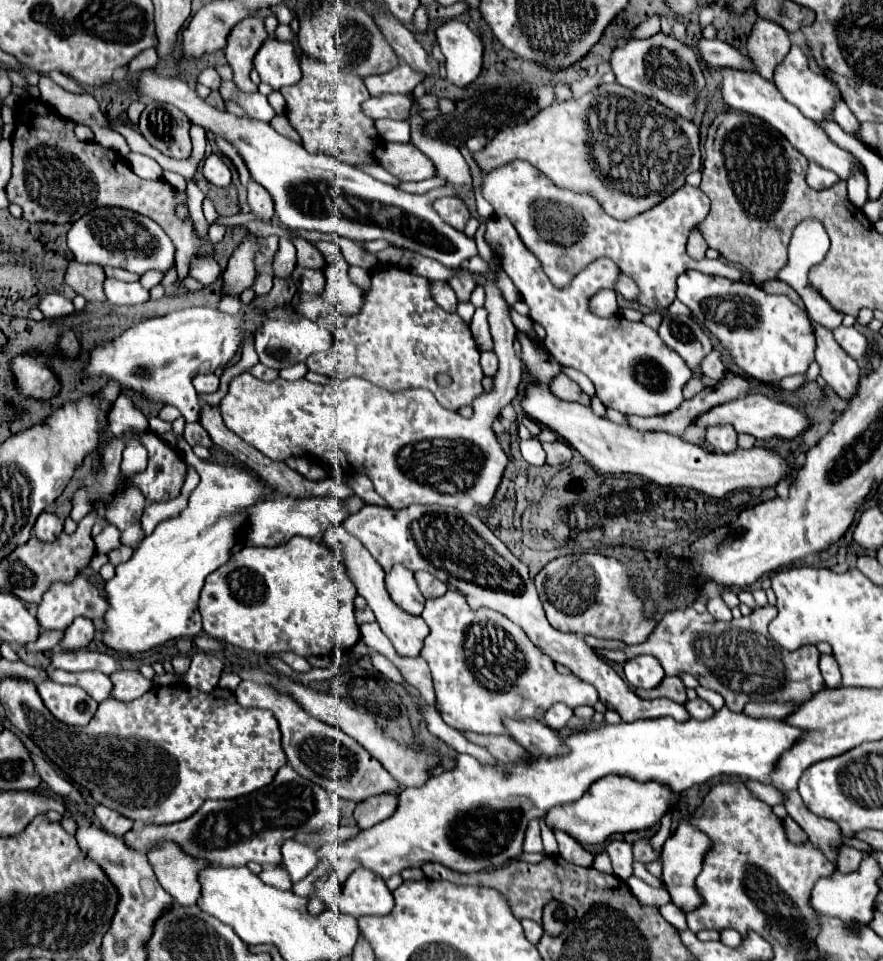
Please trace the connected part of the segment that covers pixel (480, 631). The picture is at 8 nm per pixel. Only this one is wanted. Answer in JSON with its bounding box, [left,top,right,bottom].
[420,590,598,734]

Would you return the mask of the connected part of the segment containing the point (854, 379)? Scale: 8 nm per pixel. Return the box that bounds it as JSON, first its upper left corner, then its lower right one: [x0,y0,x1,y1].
[814,324,860,400]

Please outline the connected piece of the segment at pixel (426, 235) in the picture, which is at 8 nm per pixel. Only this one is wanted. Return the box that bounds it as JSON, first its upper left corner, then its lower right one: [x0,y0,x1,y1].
[136,70,478,268]

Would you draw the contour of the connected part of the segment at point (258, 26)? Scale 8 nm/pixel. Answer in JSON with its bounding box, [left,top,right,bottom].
[226,18,268,92]

